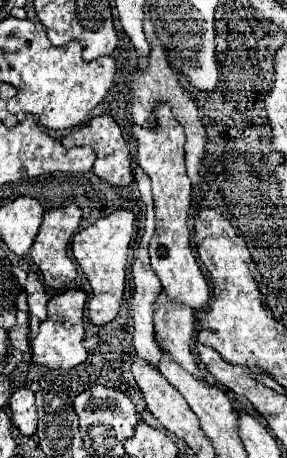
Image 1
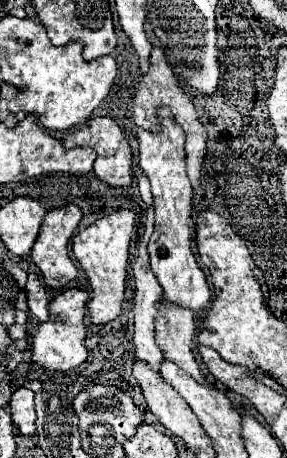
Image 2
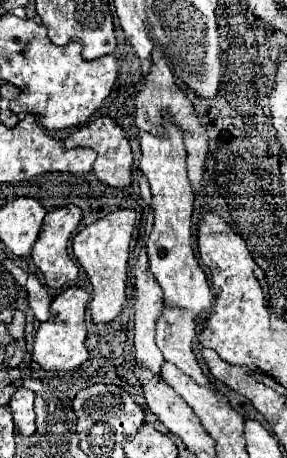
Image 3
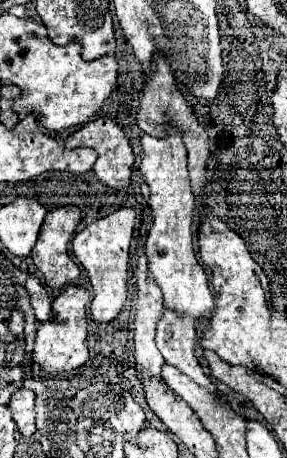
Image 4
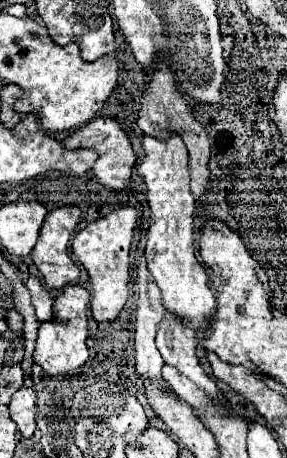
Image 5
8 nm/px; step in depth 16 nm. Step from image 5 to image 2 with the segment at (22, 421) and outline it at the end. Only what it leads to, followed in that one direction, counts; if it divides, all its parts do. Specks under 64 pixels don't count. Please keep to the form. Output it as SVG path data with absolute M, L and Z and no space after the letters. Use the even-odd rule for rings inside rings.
M18 388L10 398L10 412L16 428L24 436L36 432L36 412L34 412L34 392L28 388Z

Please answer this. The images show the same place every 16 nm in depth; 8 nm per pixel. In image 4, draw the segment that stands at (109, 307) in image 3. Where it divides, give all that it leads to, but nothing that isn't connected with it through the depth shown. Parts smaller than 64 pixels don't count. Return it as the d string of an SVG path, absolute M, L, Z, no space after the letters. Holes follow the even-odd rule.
M120 208L88 224L72 239L72 252L78 258L78 262L86 268L92 284L90 308L92 308L92 320L96 322L114 320L128 298L128 268L130 268L128 262L130 262L130 242L134 226L136 226L136 210Z

